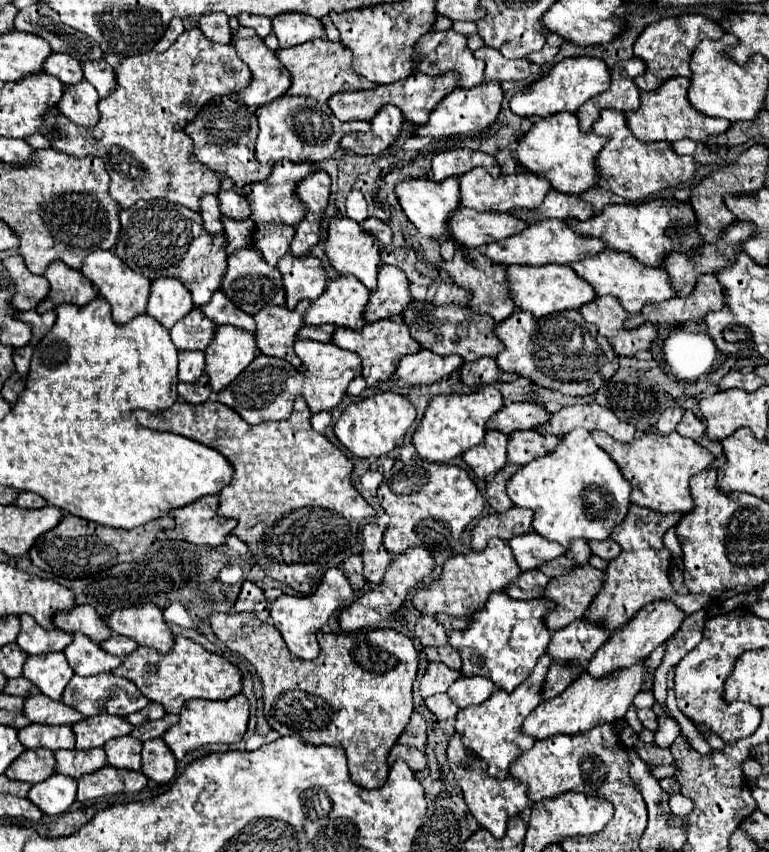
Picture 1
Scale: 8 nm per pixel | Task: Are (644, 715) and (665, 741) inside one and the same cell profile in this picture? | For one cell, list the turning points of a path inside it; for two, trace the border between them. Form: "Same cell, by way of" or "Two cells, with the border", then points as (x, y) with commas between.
Two cells, with the border (651, 708), (653, 710), (653, 713), (655, 713), (655, 715), (657, 716), (657, 721), (659, 722), (659, 729), (657, 729), (657, 732), (655, 734)

